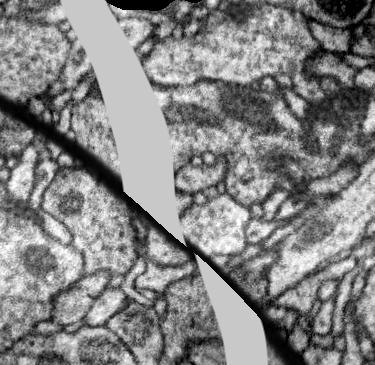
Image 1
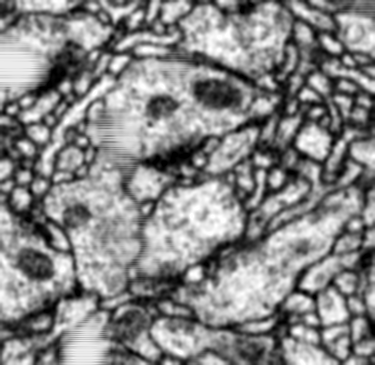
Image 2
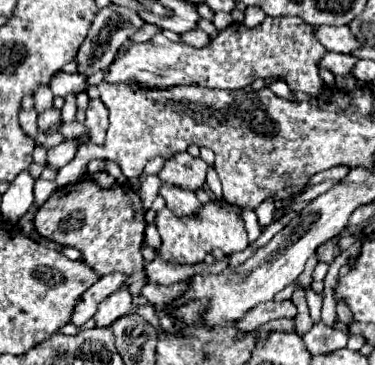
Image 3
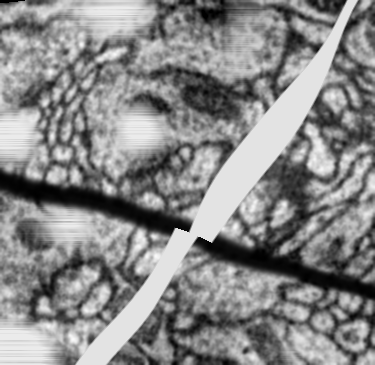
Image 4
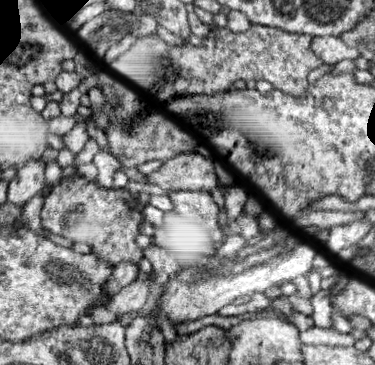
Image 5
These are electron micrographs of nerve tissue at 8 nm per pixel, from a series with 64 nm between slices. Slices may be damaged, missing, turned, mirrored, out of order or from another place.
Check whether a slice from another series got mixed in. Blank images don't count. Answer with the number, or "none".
none

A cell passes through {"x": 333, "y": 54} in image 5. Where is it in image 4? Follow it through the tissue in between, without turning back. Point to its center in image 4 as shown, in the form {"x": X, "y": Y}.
{"x": 319, "y": 35}

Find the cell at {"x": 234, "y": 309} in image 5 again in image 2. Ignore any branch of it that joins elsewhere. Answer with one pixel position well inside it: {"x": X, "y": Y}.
{"x": 299, "y": 303}

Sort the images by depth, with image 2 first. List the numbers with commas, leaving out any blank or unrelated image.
2, 4, 1, 3, 5

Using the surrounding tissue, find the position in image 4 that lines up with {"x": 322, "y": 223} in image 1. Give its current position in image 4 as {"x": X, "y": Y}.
{"x": 319, "y": 239}

